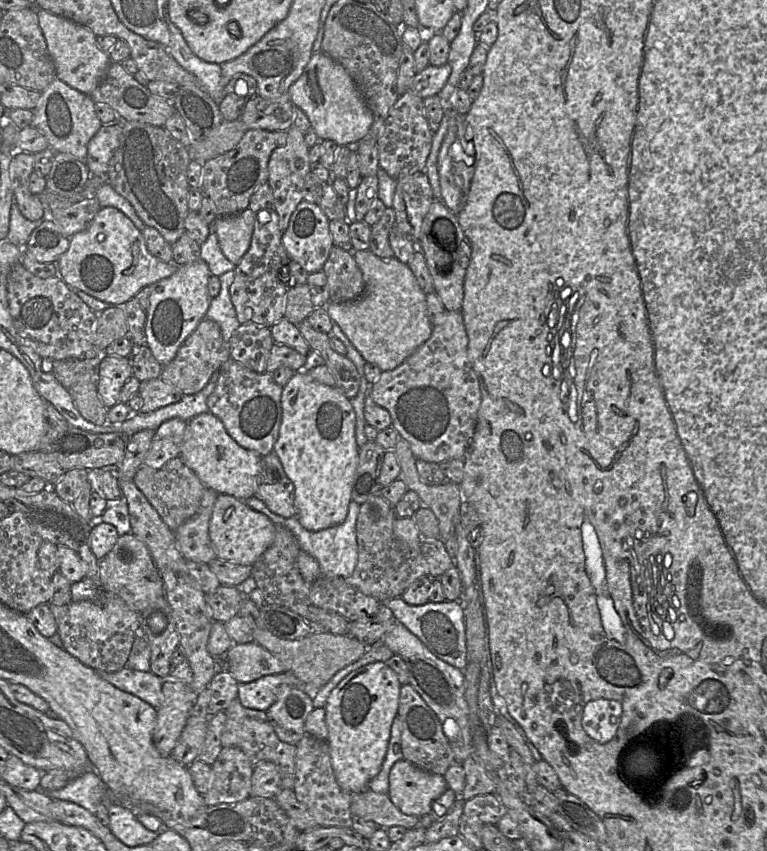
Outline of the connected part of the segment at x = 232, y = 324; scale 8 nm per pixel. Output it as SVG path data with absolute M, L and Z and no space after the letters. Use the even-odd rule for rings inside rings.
M228 271L219 276L221 289L219 294L211 300L206 317L215 321L222 332L226 343L234 331L241 325L230 297L230 286L234 280L234 271Z

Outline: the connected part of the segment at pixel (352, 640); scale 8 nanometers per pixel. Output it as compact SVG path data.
M244 596L240 603L238 615L249 624L254 641L269 651L285 667L286 672L295 675L304 682L309 689L308 694L318 691L339 670L360 659L367 650L365 644L351 635L337 635L331 633L310 633L309 635L296 639L285 640L272 634L265 626L260 614L260 609L255 603Z

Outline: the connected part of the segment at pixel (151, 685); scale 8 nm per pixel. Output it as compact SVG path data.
M126 666L113 673L96 672L103 680L121 691L140 698L156 710L161 706L163 701L162 679L152 672L142 672Z

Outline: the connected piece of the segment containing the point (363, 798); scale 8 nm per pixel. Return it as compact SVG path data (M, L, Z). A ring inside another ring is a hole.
M370 789L352 794L350 811L352 816L372 821L379 828L401 826L409 830L417 827L420 821L420 817L402 813L388 794L376 793Z

